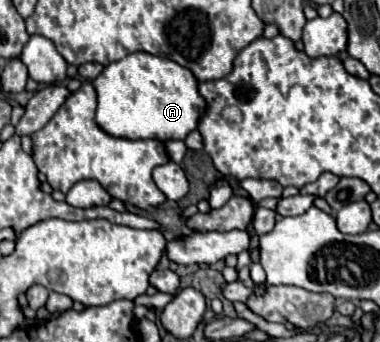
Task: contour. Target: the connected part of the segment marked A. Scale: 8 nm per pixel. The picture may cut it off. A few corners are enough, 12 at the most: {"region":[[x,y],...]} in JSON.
{"region":[[149,52],[93,80],[95,122],[117,138],[183,140],[205,100]]}

